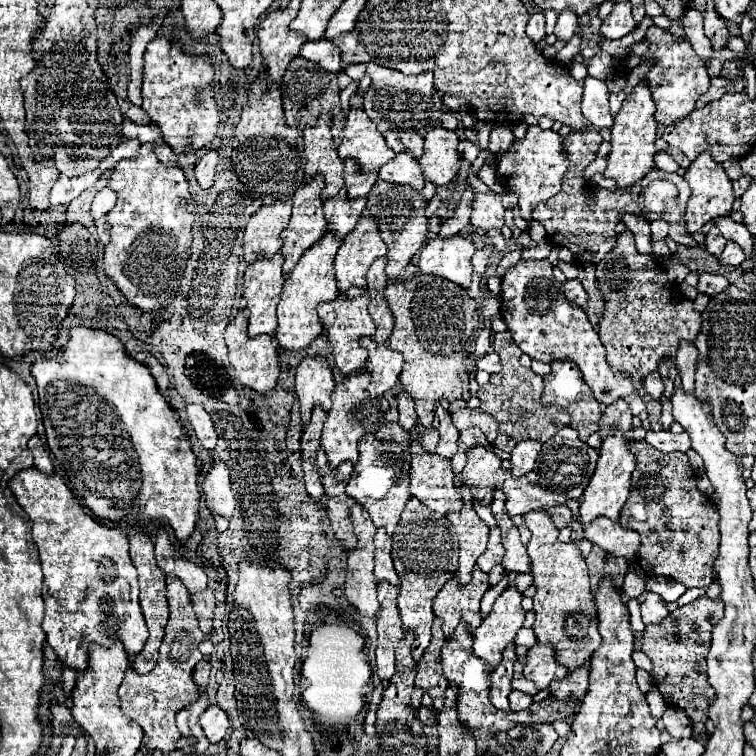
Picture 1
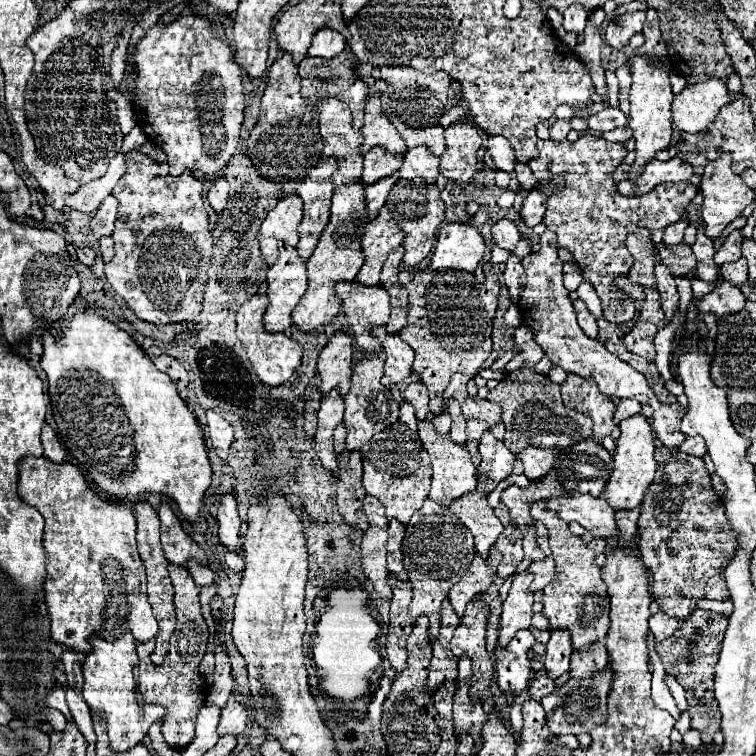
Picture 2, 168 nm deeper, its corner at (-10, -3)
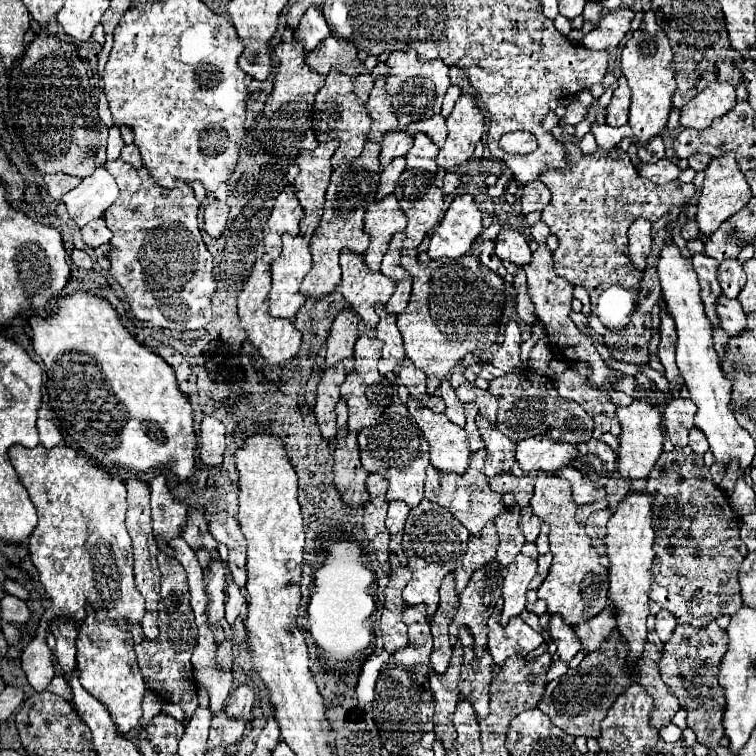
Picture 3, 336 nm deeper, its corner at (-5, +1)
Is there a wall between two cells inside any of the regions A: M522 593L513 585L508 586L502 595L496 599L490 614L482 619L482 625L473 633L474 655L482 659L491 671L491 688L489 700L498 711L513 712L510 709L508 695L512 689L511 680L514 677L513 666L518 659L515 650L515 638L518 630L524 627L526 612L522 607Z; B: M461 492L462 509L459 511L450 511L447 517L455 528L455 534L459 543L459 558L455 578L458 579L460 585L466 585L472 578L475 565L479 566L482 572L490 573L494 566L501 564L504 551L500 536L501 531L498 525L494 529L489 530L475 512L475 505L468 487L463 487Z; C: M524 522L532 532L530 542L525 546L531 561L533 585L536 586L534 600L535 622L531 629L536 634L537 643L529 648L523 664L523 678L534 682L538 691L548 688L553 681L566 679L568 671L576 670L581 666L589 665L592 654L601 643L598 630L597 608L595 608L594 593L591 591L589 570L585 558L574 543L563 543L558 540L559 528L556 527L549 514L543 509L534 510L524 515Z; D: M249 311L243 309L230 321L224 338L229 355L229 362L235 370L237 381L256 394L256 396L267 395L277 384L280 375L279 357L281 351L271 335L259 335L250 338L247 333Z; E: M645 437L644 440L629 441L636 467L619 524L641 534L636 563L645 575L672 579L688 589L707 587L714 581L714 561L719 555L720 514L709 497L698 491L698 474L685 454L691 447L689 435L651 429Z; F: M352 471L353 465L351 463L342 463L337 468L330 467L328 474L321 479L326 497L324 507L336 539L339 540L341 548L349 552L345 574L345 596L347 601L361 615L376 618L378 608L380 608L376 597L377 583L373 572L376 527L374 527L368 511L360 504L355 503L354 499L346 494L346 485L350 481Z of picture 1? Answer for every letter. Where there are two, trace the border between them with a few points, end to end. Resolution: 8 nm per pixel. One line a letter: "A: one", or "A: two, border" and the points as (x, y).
A: two, border (514, 645), (510, 644), (502, 652), (499, 663), (490, 669)
B: two, border (489, 530), (485, 549), (476, 558), (477, 564)
C: two, border (536, 643), (547, 644), (553, 650), (553, 659), (568, 670)
D: one
E: two, border (644, 440), (664, 452), (684, 452)
F: two, border (355, 503), (349, 511), (356, 544), (349, 553)

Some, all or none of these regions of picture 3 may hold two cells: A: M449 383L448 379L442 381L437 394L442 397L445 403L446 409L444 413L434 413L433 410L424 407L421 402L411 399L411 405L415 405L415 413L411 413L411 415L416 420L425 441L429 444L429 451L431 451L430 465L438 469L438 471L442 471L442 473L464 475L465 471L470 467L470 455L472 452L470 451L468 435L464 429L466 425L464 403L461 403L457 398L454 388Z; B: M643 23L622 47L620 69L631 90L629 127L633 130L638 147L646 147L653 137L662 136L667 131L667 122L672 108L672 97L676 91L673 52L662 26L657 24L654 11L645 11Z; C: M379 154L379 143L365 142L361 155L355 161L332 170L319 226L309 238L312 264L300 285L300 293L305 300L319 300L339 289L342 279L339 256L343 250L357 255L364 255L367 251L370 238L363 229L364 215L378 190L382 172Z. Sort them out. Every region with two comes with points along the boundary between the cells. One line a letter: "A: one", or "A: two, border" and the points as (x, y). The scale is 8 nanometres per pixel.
A: two, border (443, 414), (452, 422), (463, 427)
B: one
C: one

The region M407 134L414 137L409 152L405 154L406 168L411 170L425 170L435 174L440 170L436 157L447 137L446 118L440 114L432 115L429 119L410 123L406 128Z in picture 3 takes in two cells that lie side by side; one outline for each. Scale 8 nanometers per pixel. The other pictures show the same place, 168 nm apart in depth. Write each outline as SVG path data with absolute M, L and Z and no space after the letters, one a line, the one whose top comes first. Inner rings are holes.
M440 114L432 115L429 119L419 120L416 123L410 123L406 128L407 134L414 137L417 133L425 133L438 148L442 148L447 137L446 118Z
M417 133L409 152L405 154L406 168L411 170L425 170L435 174L440 170L436 157L440 148L433 143L425 133Z

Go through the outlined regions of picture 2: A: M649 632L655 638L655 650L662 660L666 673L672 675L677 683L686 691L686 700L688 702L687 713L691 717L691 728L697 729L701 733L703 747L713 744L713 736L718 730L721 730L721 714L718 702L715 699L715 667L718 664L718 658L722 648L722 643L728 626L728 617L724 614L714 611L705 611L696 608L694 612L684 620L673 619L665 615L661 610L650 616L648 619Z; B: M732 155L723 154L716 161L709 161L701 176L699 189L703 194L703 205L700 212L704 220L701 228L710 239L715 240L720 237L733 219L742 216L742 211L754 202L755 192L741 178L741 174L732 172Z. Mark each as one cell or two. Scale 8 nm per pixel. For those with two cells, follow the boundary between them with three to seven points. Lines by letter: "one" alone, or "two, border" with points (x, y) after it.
A: two, border (681, 620), (679, 627), (672, 634), (656, 644)
B: one

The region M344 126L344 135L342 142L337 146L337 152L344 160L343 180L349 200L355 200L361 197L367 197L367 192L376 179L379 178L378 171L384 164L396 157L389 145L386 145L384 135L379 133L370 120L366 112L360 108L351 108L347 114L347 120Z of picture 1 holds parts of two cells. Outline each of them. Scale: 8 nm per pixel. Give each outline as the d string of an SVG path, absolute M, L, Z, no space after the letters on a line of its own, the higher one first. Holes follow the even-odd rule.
M351 108L345 125L337 152L343 160L354 160L360 172L379 171L396 157L363 109Z
M344 160L343 180L349 200L367 197L367 192L378 178L378 171L360 172L354 160Z

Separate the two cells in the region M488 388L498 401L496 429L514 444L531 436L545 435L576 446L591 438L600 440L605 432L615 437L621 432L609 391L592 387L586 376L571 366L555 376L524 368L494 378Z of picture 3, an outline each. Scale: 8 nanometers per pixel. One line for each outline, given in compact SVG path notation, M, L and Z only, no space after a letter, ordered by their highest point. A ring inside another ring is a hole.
M571 366L560 375L551 376L551 378L561 397L576 401L593 418L592 438L600 440L605 432L618 437L621 426L608 390L592 387L586 376L580 375Z
M524 368L494 378L488 388L498 401L496 429L514 444L536 435L574 446L592 438L593 418L576 401L561 397L551 376Z

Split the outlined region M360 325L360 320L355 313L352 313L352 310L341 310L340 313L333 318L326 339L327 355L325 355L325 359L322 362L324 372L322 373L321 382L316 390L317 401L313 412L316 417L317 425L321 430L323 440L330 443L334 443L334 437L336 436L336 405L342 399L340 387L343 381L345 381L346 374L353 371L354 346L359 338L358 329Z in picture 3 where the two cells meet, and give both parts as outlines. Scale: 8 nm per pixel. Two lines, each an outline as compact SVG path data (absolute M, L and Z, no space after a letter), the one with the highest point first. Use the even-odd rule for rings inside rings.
M350 309L341 310L333 318L326 339L327 355L322 362L323 367L329 368L341 363L346 368L346 374L353 371L354 346L359 338L360 325L360 320Z
M339 363L333 367L323 367L323 371L321 382L316 390L317 401L313 412L323 440L334 443L334 437L336 436L336 405L342 399L340 387L346 378L346 368Z

